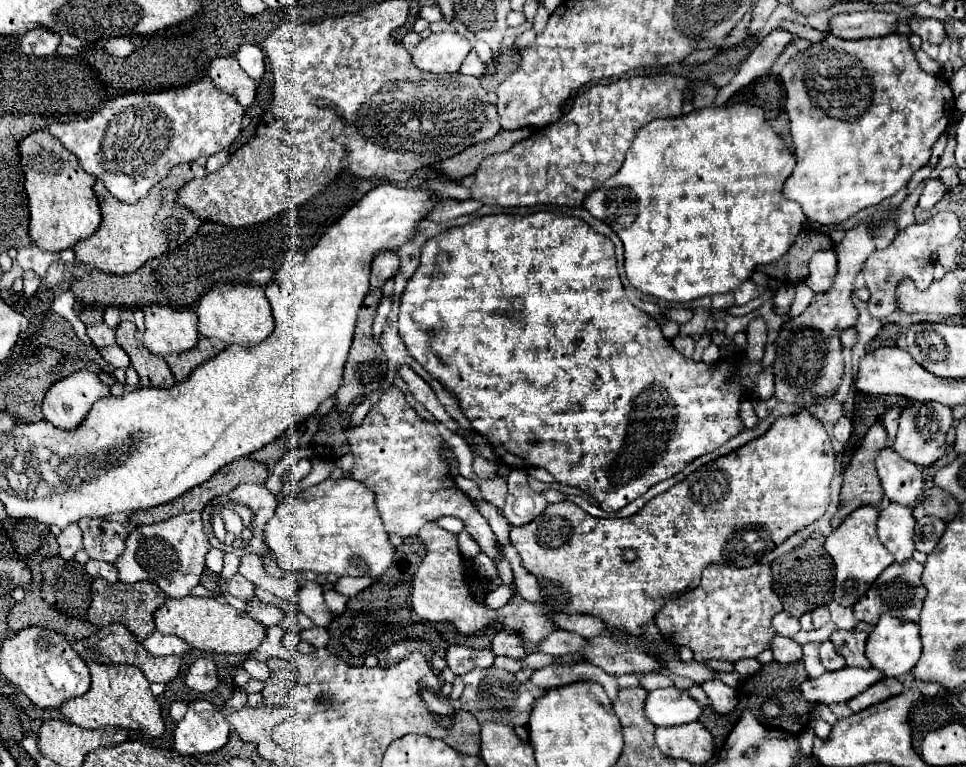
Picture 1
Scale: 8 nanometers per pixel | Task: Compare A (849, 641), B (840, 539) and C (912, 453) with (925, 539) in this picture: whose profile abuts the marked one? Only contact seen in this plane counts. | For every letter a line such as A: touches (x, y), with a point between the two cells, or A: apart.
A: apart
B: apart
C: apart

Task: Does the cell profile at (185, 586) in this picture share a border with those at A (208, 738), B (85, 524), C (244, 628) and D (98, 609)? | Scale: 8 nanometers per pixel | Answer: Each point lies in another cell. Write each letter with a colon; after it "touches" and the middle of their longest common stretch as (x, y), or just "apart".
A: apart
B: touches (123, 550)
C: touches (178, 597)
D: touches (146, 579)

